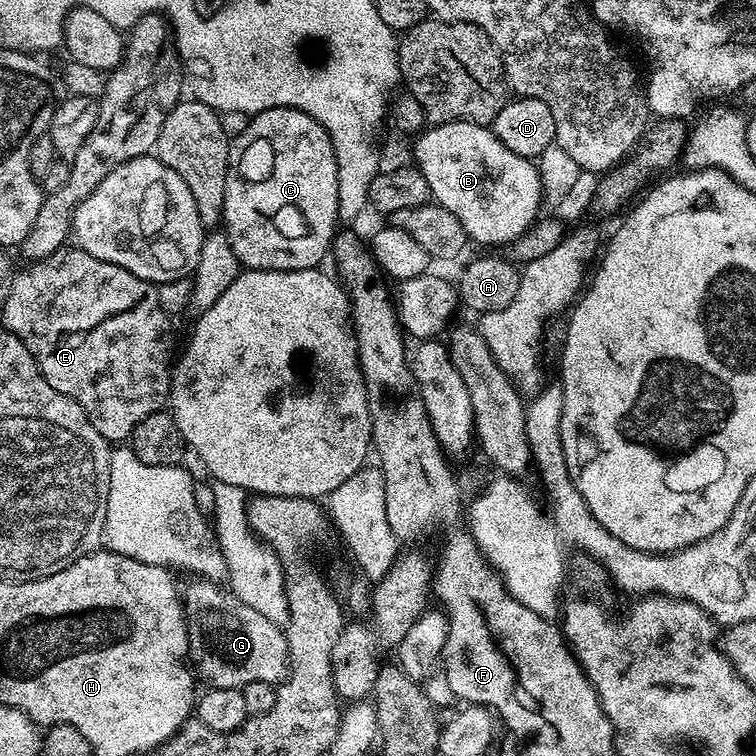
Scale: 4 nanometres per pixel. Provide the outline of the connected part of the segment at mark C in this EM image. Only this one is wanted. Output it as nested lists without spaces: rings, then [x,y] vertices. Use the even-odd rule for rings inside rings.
[[[271,108],[255,113],[252,120],[237,136],[231,137],[228,145],[228,177],[226,178],[226,202],[224,203],[223,231],[228,233],[230,246],[234,246],[234,254],[240,259],[245,269],[253,272],[289,272],[290,270],[306,270],[323,265],[325,256],[329,255],[332,241],[337,235],[336,216],[341,215],[340,199],[338,198],[338,162],[336,151],[330,142],[330,134],[310,114],[297,108]]]

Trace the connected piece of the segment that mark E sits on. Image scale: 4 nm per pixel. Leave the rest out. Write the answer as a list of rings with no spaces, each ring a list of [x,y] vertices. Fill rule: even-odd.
[[[65,246],[54,254],[24,267],[28,268],[22,269],[21,272],[19,269],[13,275],[6,289],[8,297],[4,300],[2,323],[23,342],[26,350],[30,350],[34,362],[40,367],[40,372],[46,378],[46,382],[50,382],[50,386],[54,386],[54,390],[58,390],[58,394],[66,394],[66,398],[70,398],[74,402],[78,402],[78,406],[82,406],[82,410],[90,418],[94,430],[98,430],[98,434],[102,434],[104,440],[109,442],[127,441],[131,437],[132,431],[138,426],[138,422],[142,422],[142,418],[161,411],[170,400],[172,387],[170,369],[174,364],[171,324],[173,321],[159,304],[157,285],[130,274],[130,270],[122,270],[122,266],[114,266],[110,262],[102,262],[98,258],[94,258],[94,254],[86,254],[86,250],[82,250],[79,246]]]

